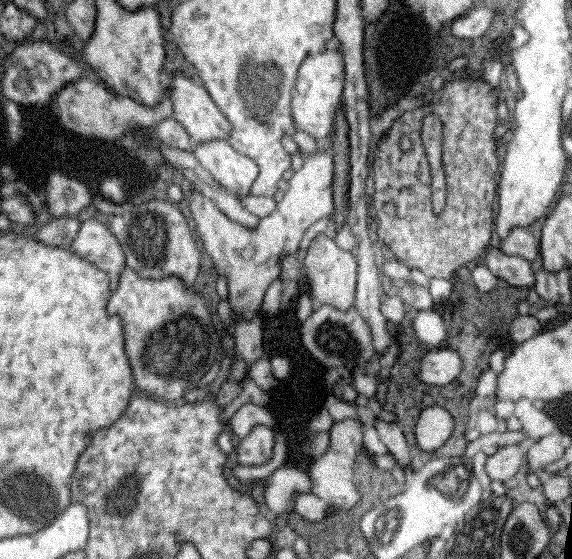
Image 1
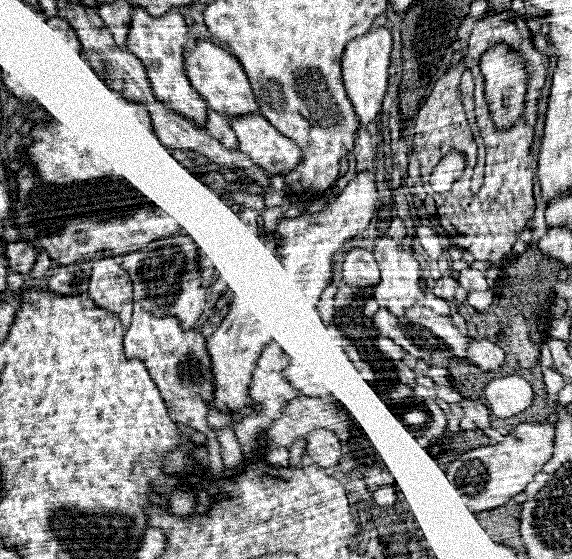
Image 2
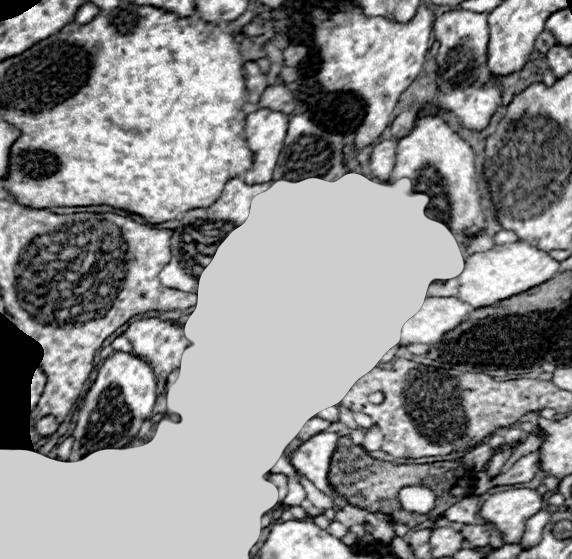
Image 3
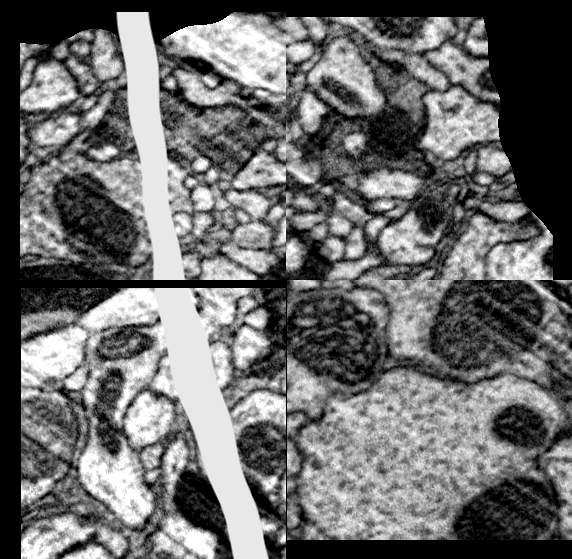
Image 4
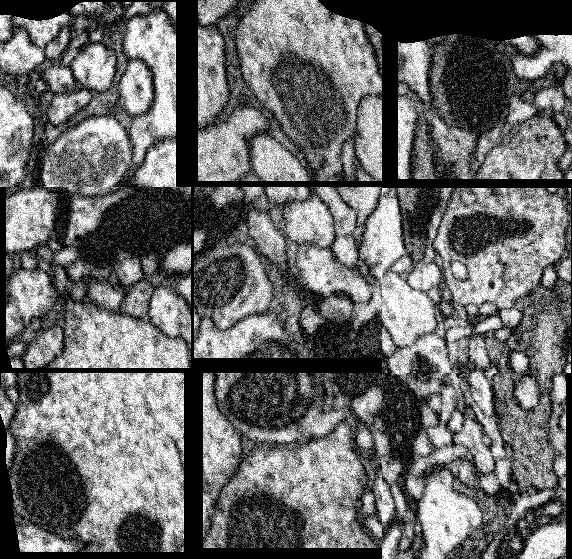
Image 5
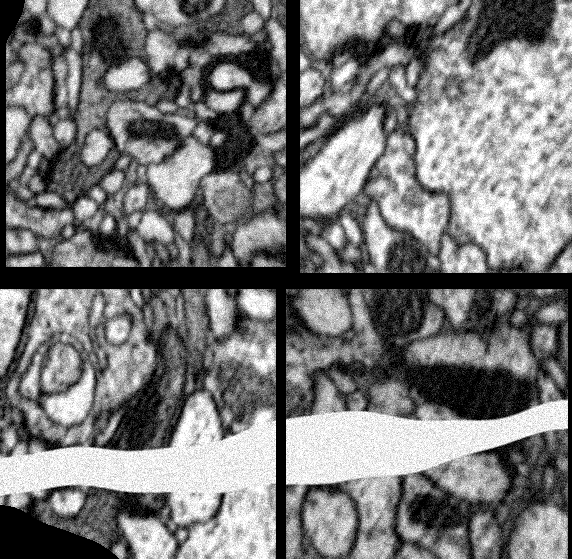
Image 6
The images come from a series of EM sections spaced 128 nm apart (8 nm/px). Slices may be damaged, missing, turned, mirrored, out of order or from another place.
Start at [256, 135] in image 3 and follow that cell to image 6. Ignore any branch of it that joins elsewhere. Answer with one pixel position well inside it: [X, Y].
[466, 267]

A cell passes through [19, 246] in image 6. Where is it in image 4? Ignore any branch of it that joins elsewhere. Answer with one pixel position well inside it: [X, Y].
[59, 130]

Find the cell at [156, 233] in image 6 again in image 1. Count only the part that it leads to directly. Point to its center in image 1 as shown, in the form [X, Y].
[394, 270]

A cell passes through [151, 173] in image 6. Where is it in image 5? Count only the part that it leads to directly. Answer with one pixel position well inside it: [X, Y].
[405, 311]

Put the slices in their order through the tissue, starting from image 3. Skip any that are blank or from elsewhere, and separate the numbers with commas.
3, 4, 5, 1, 2, 6

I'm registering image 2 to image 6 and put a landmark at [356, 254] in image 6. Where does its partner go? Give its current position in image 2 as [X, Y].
[213, 295]

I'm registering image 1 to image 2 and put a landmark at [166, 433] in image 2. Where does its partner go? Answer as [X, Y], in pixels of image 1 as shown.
[124, 401]

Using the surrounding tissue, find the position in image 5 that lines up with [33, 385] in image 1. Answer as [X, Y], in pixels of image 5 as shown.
[134, 447]

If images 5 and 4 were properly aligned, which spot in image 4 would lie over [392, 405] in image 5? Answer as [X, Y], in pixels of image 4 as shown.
[291, 252]

